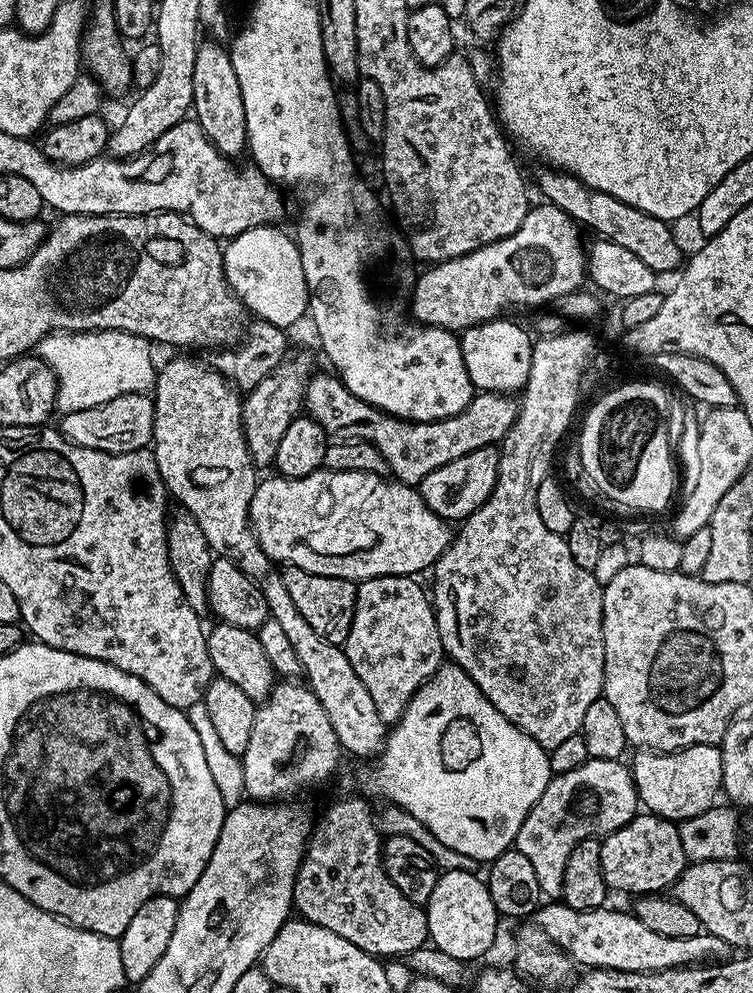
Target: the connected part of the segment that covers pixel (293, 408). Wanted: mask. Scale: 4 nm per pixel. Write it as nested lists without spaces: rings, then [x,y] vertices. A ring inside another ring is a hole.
[[[306,353],[289,355],[280,361],[273,372],[266,374],[258,386],[254,386],[243,397],[240,405],[240,417],[244,427],[246,446],[250,450],[252,463],[257,466],[275,465],[278,454],[278,442],[282,442],[282,434],[290,427],[304,408],[304,391],[308,389],[308,381],[313,375],[312,360]]]

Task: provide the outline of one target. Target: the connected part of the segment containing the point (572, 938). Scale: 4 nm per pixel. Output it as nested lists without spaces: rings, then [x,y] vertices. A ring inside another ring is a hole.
[[[544,902],[536,909],[534,921],[544,931],[543,939],[556,944],[567,954],[569,961],[576,960],[585,969],[609,968],[610,970],[630,970],[631,972],[657,972],[667,968],[687,968],[699,966],[705,962],[723,962],[729,959],[730,949],[722,938],[714,938],[701,934],[694,938],[666,938],[663,934],[654,934],[647,926],[642,926],[638,918],[631,912],[615,912],[611,906],[594,910],[570,910],[563,902]]]

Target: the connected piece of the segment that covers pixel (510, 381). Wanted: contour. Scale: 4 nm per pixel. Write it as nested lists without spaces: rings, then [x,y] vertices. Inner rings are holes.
[[[508,319],[487,320],[484,324],[475,324],[473,328],[465,328],[459,333],[462,358],[466,362],[466,370],[470,374],[473,389],[497,394],[516,394],[523,389],[524,384],[530,378],[533,337],[528,337],[526,329],[519,328],[514,321]]]

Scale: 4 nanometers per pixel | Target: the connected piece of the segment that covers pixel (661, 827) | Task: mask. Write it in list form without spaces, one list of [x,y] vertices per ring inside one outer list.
[[[638,814],[626,826],[607,833],[600,849],[602,874],[612,890],[621,888],[624,892],[635,894],[660,894],[675,885],[686,867],[677,825],[651,814]]]

